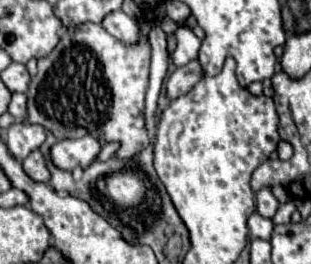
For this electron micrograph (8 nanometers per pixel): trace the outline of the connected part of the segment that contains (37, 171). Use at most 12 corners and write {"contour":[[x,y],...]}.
{"contour":[[39,151],[23,159],[25,173],[39,183],[49,183],[49,169]]}

